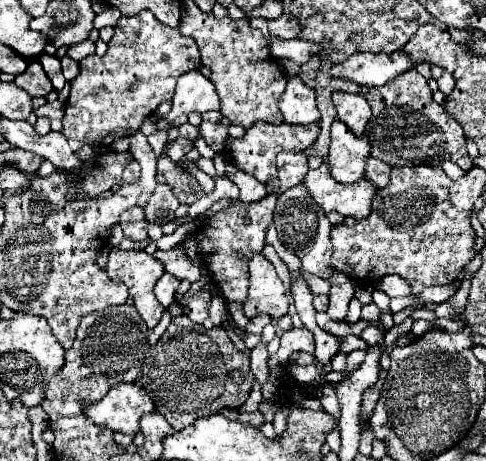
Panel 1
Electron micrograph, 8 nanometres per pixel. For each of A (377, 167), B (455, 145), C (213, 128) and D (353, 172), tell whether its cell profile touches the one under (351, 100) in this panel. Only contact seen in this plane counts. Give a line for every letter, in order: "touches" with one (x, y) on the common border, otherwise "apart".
A: apart
B: touches (371, 113)
C: apart
D: touches (348, 128)

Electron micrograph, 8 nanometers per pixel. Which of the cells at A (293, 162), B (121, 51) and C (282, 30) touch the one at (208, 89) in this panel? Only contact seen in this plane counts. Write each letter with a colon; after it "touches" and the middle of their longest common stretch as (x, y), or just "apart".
A: apart
B: touches (178, 78)
C: apart

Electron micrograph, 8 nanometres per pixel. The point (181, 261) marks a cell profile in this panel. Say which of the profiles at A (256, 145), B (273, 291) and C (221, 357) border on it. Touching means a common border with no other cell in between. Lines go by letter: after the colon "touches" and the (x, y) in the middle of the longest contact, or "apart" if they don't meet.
A: apart
B: apart
C: apart

